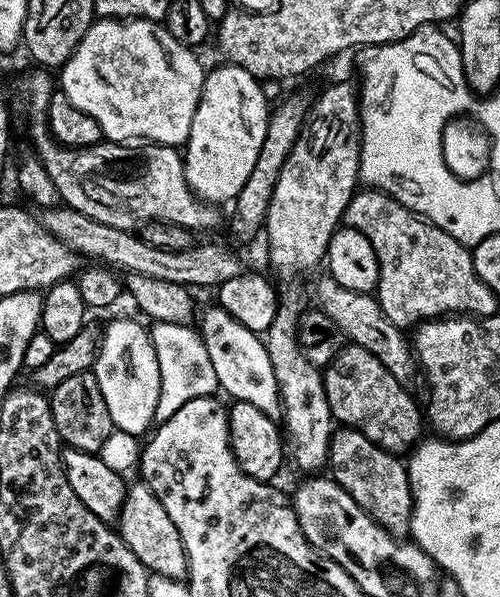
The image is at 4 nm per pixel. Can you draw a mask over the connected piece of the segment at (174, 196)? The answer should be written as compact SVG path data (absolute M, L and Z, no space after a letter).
M32 68L32 71L20 82L20 90L28 94L28 134L36 145L35 157L46 168L50 180L54 184L59 201L63 205L74 208L90 220L102 220L102 224L110 224L114 228L135 231L149 222L169 222L193 232L212 230L220 222L220 214L215 205L196 197L196 193L188 187L184 175L184 159L181 151L175 146L159 144L121 144L108 142L80 149L62 146L48 132L48 102L54 93L54 78L47 69Z

